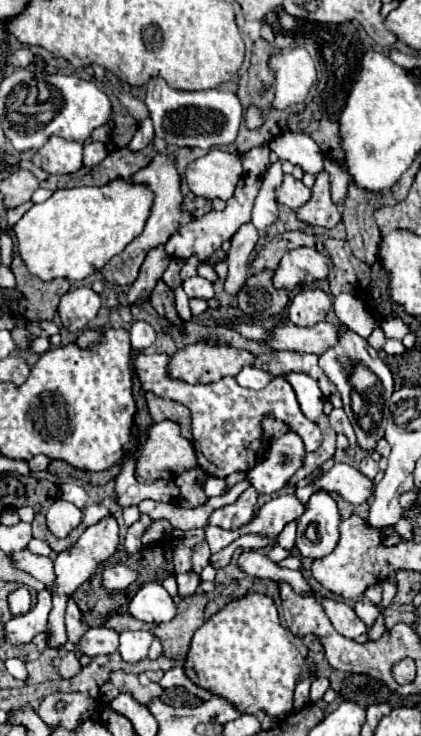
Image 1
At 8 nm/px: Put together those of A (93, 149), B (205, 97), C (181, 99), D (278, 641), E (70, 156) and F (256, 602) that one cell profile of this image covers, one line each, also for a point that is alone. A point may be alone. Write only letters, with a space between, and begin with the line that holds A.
A
B C
D F
E

